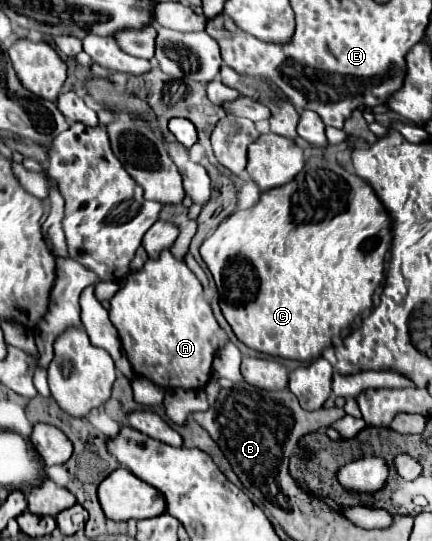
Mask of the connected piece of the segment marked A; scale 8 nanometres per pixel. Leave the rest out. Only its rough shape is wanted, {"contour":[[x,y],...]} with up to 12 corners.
{"contour":[[168,249],[110,299],[134,373],[202,389],[220,327]]}

